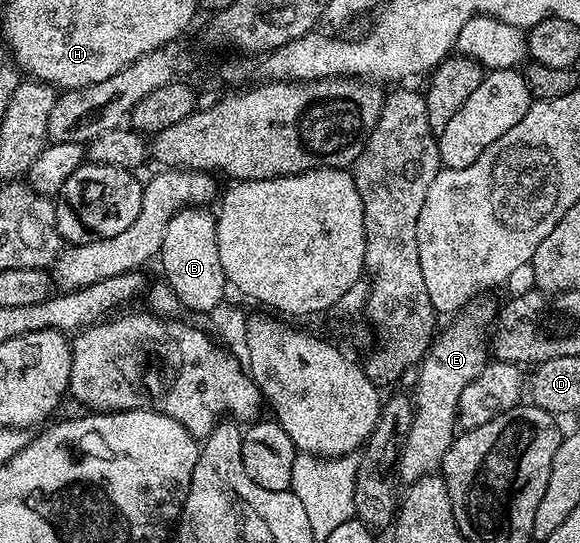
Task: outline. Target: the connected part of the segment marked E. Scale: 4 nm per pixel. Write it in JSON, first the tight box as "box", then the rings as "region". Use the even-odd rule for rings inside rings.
{"box":[397,299,497,483],"region":[[[476,299],[466,306],[452,320],[456,321],[432,340],[427,354],[417,366],[419,378],[413,392],[415,414],[409,435],[403,440],[403,449],[399,452],[397,477],[400,482],[410,483],[435,473],[457,436],[461,391],[465,391],[465,387],[469,387],[469,383],[473,383],[489,364],[488,333],[497,316],[497,305],[483,300]]]}

